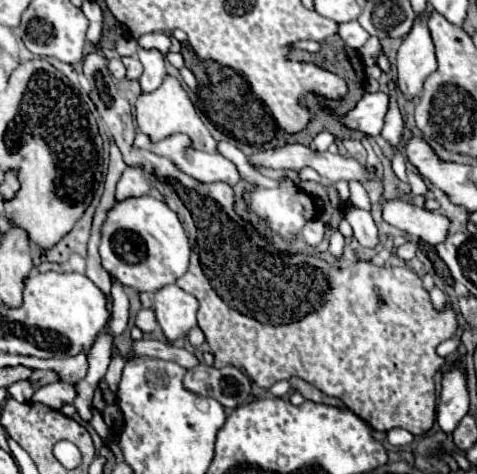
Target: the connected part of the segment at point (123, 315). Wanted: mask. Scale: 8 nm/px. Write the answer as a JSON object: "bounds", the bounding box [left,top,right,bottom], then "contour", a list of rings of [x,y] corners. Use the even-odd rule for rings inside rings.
{"bounds":[112,282,128,336],"contour":[[[120,282],[112,284],[112,300],[114,300],[114,310],[112,310],[112,332],[114,336],[122,334],[128,326],[128,296],[124,294]]]}

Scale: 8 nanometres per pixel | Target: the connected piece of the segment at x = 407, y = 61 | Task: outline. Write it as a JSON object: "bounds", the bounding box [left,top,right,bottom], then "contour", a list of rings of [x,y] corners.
{"bounds":[398,22,436,100],"contour":[[[416,22],[398,50],[398,86],[406,100],[420,96],[424,80],[436,70],[436,56],[426,24]]]}

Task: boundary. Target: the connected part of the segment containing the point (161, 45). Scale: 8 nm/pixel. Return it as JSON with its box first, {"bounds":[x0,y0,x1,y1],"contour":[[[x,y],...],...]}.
{"bounds":[138,32,170,54],"contour":[[[150,32],[150,34],[144,34],[138,38],[138,44],[142,48],[156,48],[160,50],[162,54],[166,54],[170,50],[170,36],[164,34],[164,32]]]}

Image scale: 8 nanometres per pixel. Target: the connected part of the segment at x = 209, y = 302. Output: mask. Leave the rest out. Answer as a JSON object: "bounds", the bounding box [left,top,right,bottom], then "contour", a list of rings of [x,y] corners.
{"bounds":[84,50,458,436],"contour":[[[94,50],[84,56],[84,76],[90,86],[90,98],[104,120],[108,134],[120,148],[126,166],[142,168],[146,172],[152,186],[178,214],[190,238],[190,268],[176,280],[176,284],[200,302],[198,326],[204,330],[206,342],[216,356],[214,366],[236,366],[260,388],[270,388],[278,380],[300,376],[324,394],[342,400],[378,432],[404,428],[414,436],[426,434],[434,424],[434,374],[448,366],[448,362],[436,354],[436,346],[452,338],[458,330],[458,312],[454,306],[446,304],[442,310],[436,310],[422,278],[406,266],[374,266],[368,260],[334,264],[304,252],[282,256],[264,234],[246,228],[244,220],[236,214],[234,190],[228,184],[196,182],[176,170],[168,158],[134,148],[136,126],[132,122],[130,102],[116,90],[108,60],[102,52]]]}

